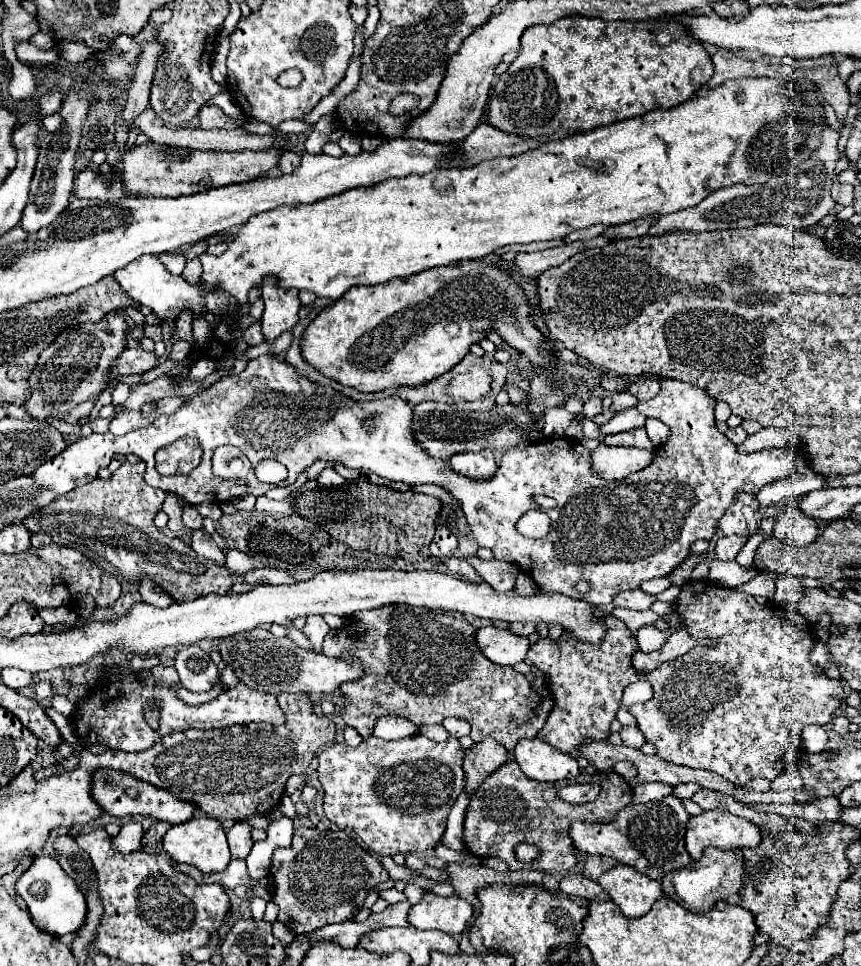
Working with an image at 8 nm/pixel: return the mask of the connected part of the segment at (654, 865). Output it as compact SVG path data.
M665 796L657 802L627 806L619 812L617 820L609 824L573 822L569 836L575 848L585 854L611 856L653 880L661 880L667 872L685 868L691 862L691 856L685 850L685 828L689 818L691 816L679 798Z

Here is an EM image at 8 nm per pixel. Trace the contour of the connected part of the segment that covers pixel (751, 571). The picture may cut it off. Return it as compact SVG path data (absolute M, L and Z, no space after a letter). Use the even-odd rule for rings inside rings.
M701 554L703 562L709 564L709 582L725 586L725 588L737 588L739 584L749 582L755 578L761 570L755 568L743 568L735 560L733 562L723 562L719 558L713 558L709 554Z

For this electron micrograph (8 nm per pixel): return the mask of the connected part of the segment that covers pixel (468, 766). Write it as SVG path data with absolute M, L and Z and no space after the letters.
M485 738L479 744L473 744L471 750L465 750L465 758L463 758L463 770L467 776L467 794L473 796L475 790L479 788L481 780L489 776L489 772L497 770L501 764L509 762L511 754L497 744L491 738Z

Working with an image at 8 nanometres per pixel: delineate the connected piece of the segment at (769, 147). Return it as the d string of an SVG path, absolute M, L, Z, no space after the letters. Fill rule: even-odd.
M737 78L737 80L727 80L717 88L709 88L703 96L689 98L687 102L671 108L671 110L653 110L647 112L639 118L629 118L621 122L613 122L611 126L599 126L591 132L585 134L573 134L563 140L553 140L547 144L541 144L539 148L533 148L529 152L523 152L519 156L499 156L491 160L483 160L477 166L471 168L439 168L433 172L427 172L423 176L405 176L405 178L389 178L377 186L369 188L355 188L349 192L343 192L333 198L325 198L307 206L293 206L293 208L277 208L259 216L253 216L245 226L239 228L235 240L229 244L227 252L221 256L211 256L203 254L201 264L203 264L203 280L209 288L215 288L217 284L229 292L239 304L247 304L247 294L253 286L261 288L263 276L277 276L281 288L297 288L297 290L309 290L317 296L337 300L341 298L349 288L353 286L363 286L363 284L383 284L393 278L407 278L411 274L435 268L435 266L447 266L453 262L461 260L477 260L501 246L511 246L511 244L529 244L529 242L541 242L541 240L559 240L571 234L573 230L587 228L593 224L605 224L605 226L619 226L633 222L637 218L645 218L651 214L671 214L689 206L699 204L705 196L719 188L727 188L733 184L765 184L773 176L781 176L791 168L791 160L803 160L803 156L811 156L815 148L819 148L819 132L827 128L827 118L825 114L825 102L805 102L803 94L799 92L797 86L793 86L789 80L781 78Z

